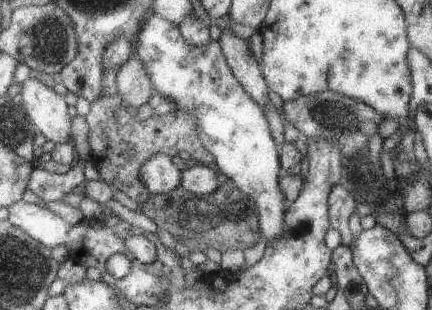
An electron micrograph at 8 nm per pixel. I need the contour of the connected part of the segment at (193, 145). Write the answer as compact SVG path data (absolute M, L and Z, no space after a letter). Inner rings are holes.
M116 36L112 42L106 44L102 51L102 78L100 82L100 96L90 102L88 114L84 120L88 125L87 142L90 147L90 160L98 171L102 181L112 184L116 190L124 192L137 205L146 202L151 195L148 188L138 178L140 166L155 154L168 155L170 158L185 150L197 163L211 167L213 158L210 152L204 150L196 136L194 118L186 110L172 109L162 116L154 116L145 120L136 120L126 112L126 105L116 90L115 76L118 68L132 56L132 46L126 36Z

